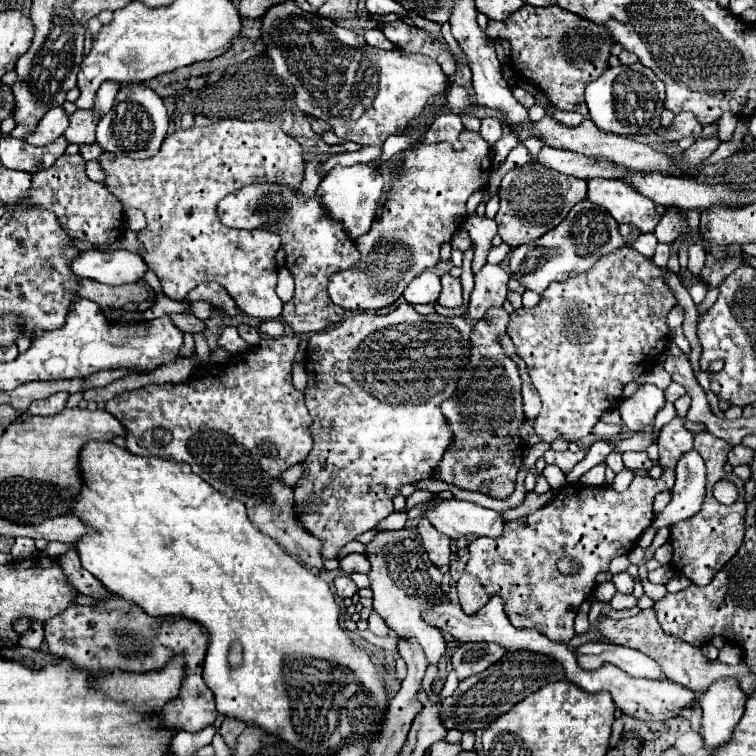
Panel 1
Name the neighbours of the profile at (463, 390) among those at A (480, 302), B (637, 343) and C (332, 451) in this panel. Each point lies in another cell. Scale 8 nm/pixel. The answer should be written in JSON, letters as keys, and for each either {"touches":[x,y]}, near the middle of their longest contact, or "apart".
{"A":{"touches":[486,311]},"B":{"touches":[507,324]},"C":{"touches":[446,422]}}

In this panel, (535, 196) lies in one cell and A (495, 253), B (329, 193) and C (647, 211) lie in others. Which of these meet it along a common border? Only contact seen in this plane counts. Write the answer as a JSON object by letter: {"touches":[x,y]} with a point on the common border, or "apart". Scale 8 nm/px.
{"A":{"touches":[508,245]},"B":"apart","C":{"touches":[586,189]}}

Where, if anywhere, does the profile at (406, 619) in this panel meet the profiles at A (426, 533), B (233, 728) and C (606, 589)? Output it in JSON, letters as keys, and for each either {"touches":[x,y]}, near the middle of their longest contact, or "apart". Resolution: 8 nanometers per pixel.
{"A":{"touches":[425,550]},"B":"apart","C":"apart"}

